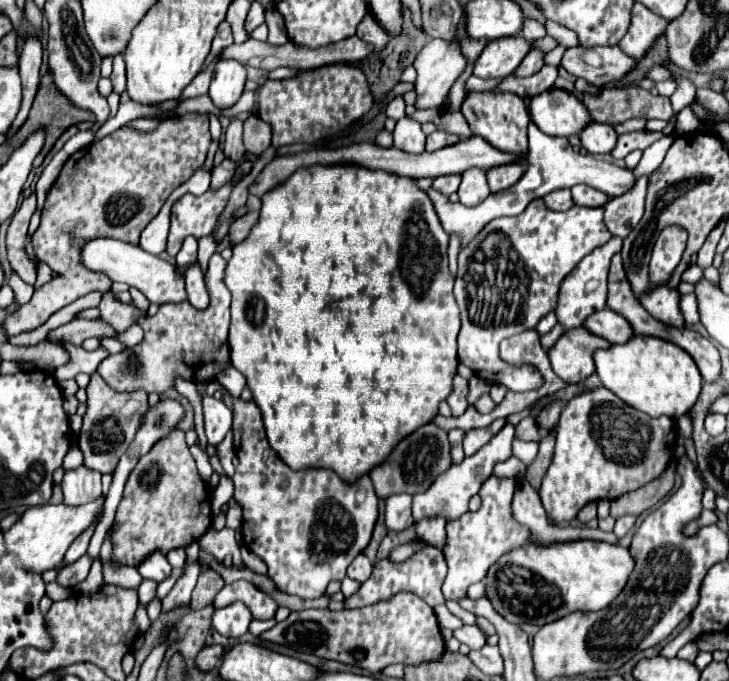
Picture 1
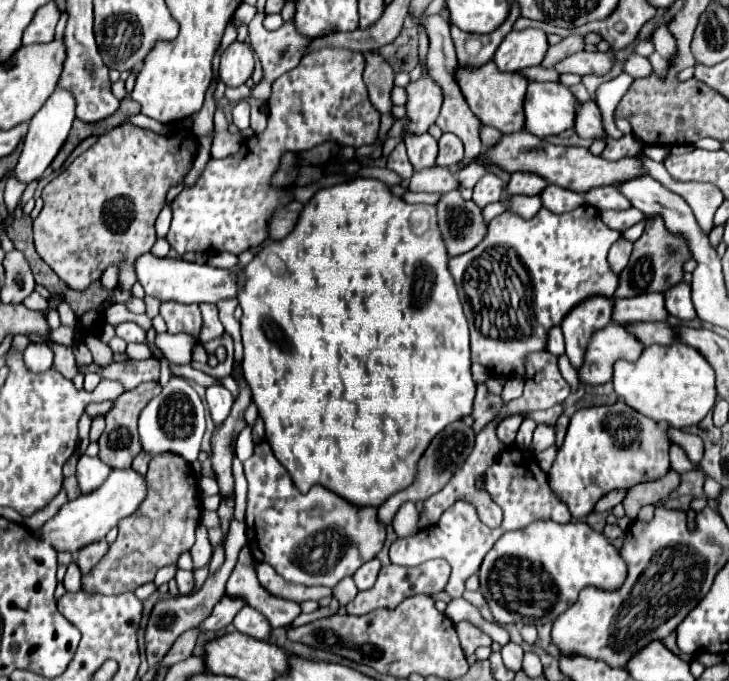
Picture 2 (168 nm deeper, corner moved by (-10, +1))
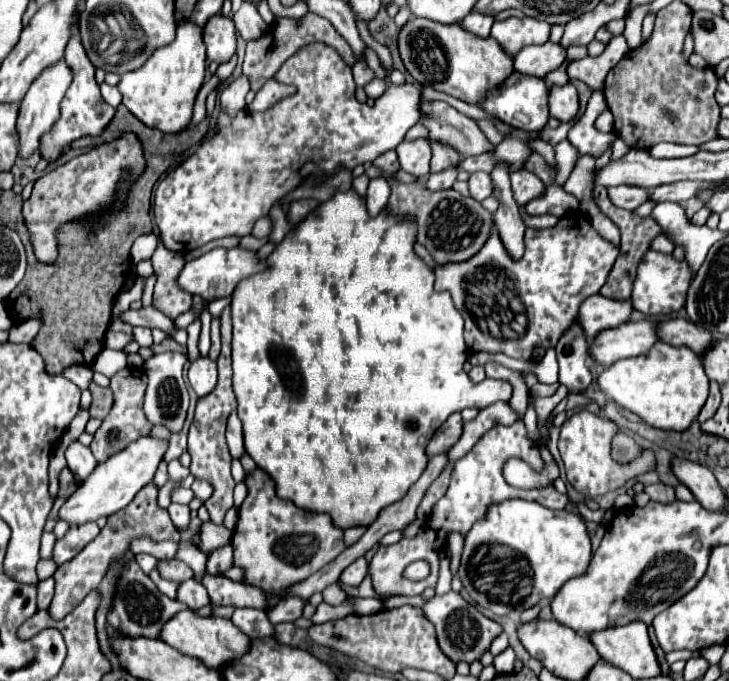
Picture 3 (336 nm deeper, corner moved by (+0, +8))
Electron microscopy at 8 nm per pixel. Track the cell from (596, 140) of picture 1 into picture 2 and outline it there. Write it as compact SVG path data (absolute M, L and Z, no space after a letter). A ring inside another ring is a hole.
M586 101L586 103L578 105L574 129L576 129L578 137L582 137L582 139L606 137L604 129L602 129L602 115L600 115L600 109L594 101Z

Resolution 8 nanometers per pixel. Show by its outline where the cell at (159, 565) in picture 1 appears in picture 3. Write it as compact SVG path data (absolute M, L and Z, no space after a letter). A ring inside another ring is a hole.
M194 578L180 582L180 586L178 586L178 594L176 594L176 600L188 604L192 610L202 608L202 606L206 606L206 604L210 602L206 588L204 588L200 582L196 582Z

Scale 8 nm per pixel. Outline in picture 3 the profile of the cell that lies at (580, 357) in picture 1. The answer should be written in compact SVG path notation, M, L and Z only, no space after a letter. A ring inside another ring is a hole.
M624 322L622 326L598 332L588 354L594 362L608 368L620 358L646 354L656 340L654 322Z

